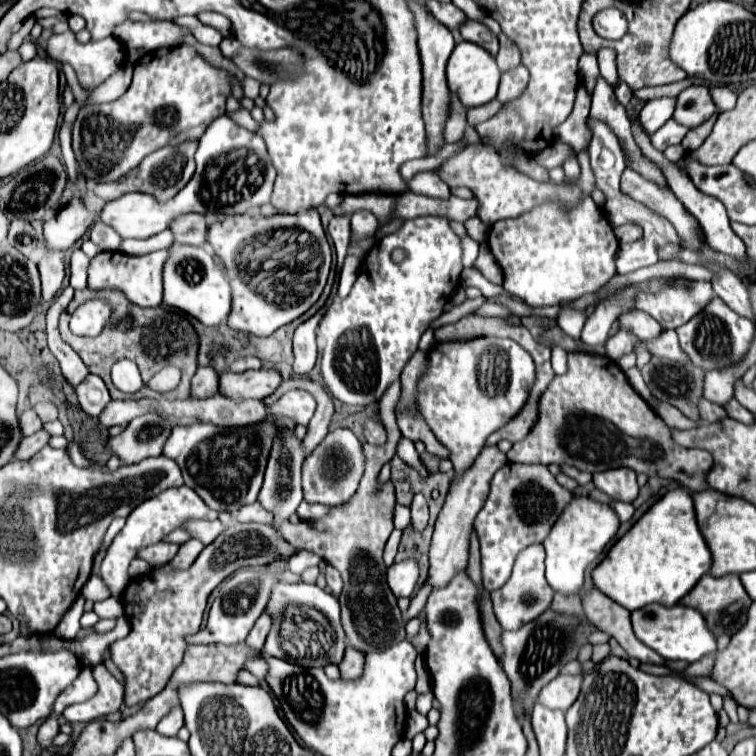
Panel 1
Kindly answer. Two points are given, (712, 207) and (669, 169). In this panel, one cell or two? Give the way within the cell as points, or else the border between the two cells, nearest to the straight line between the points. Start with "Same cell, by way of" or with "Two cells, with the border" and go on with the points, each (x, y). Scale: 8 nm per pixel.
Same cell, by way of (688, 192)

